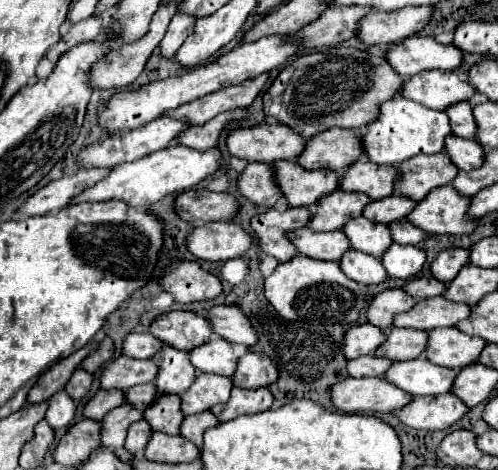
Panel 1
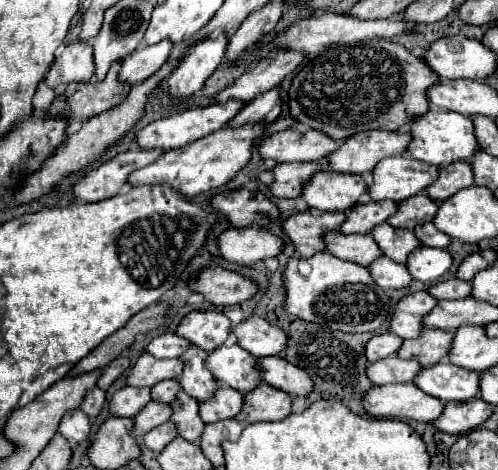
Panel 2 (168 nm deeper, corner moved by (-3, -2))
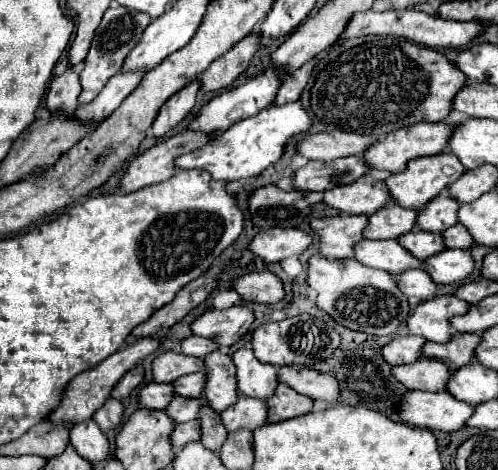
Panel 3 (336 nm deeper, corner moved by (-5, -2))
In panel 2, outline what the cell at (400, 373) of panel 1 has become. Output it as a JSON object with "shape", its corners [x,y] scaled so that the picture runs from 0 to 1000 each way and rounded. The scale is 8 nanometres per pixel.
{"shape":[[[882,768],[882,777],[845,785],[829,815],[869,845],[898,853],[938,853],[962,840],[962,794],[906,777],[902,768]]]}

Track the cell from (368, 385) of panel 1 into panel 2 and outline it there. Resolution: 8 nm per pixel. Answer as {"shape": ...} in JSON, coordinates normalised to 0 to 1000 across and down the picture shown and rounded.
{"shape":[[[829,815],[749,819],[725,845],[729,870],[745,887],[805,887],[865,900],[886,883],[890,857],[849,836]]]}

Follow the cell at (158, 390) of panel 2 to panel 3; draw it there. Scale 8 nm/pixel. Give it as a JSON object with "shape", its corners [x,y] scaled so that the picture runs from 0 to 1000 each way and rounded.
{"shape":[[[384,794],[371,802],[359,802],[359,811],[351,811],[351,836],[367,840],[367,845],[400,845],[412,828],[412,811],[416,811],[416,794]]]}

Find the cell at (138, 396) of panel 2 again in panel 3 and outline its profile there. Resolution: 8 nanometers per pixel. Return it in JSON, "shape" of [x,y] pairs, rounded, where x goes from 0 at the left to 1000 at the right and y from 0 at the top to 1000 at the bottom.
{"shape":[[[299,815],[279,832],[279,857],[295,870],[335,870],[347,845],[351,832],[343,815]]]}

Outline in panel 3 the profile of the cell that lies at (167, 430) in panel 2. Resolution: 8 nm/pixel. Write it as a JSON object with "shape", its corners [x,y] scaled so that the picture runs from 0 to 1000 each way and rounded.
{"shape":[[[376,896],[367,904],[351,909],[351,926],[343,926],[343,943],[351,947],[351,955],[367,955],[376,943],[400,938],[404,930],[404,900],[400,896]]]}

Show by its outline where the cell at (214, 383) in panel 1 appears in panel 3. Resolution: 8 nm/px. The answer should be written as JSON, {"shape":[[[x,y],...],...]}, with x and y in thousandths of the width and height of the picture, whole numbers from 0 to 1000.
{"shape":[[[480,840],[480,853],[464,870],[448,874],[444,887],[460,921],[480,917],[480,913],[508,917],[536,900],[536,857],[528,849]]]}

